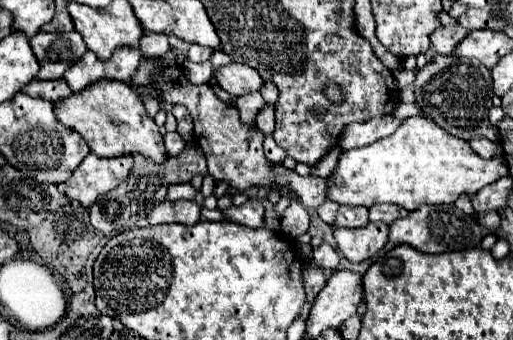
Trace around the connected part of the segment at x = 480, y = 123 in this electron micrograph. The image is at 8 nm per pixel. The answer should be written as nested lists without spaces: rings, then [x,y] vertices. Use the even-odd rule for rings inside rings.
[[[439,55],[435,61],[429,61],[423,69],[415,71],[415,103],[421,107],[423,115],[435,119],[439,127],[465,141],[473,137],[497,141],[497,129],[487,117],[489,109],[493,107],[491,95],[491,71],[475,59]]]

